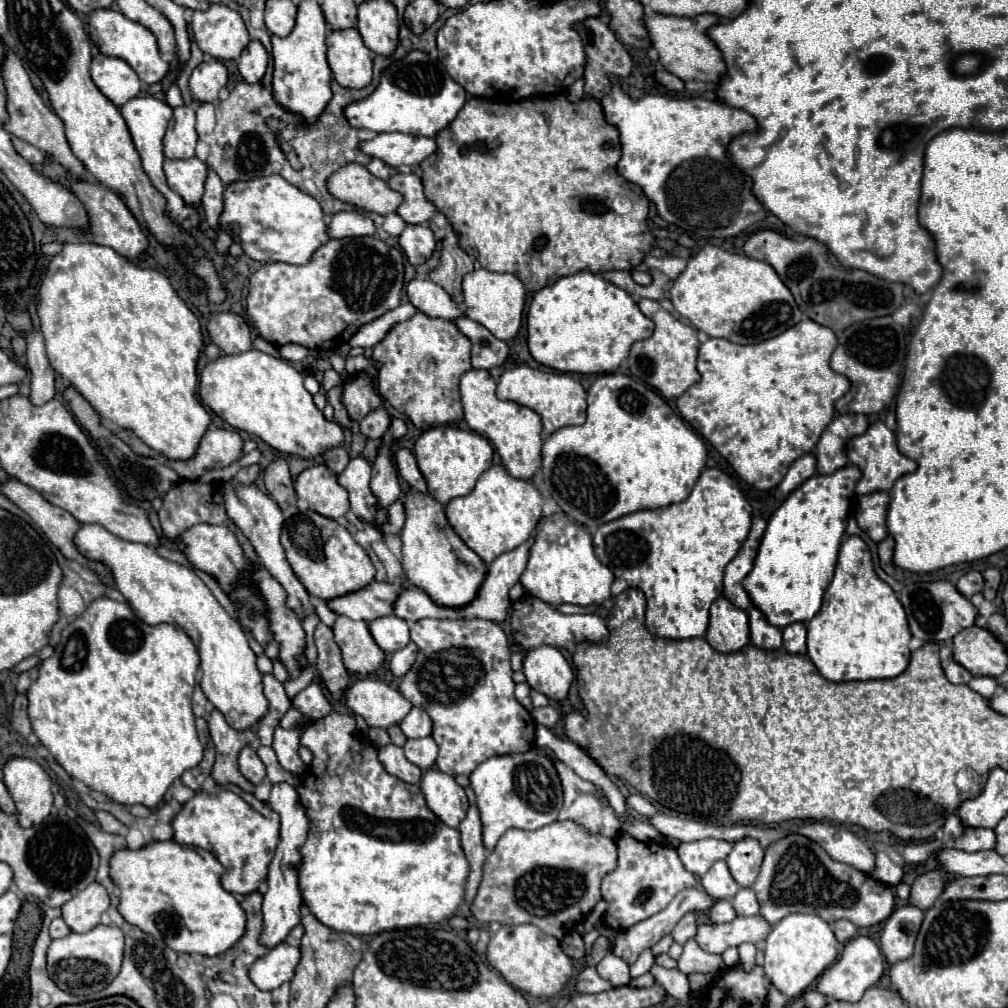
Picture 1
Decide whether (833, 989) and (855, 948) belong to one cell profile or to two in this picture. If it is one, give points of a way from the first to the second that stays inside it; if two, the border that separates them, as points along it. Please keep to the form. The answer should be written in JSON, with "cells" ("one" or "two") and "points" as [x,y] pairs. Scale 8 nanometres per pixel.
{"cells":"one","points":[[836,978]]}

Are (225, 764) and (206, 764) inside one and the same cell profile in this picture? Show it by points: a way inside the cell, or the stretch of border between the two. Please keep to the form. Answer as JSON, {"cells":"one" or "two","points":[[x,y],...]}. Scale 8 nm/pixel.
{"cells":"two","points":[[207,718],[209,734],[212,738],[212,741],[214,742],[215,747],[215,763],[211,775]]}

